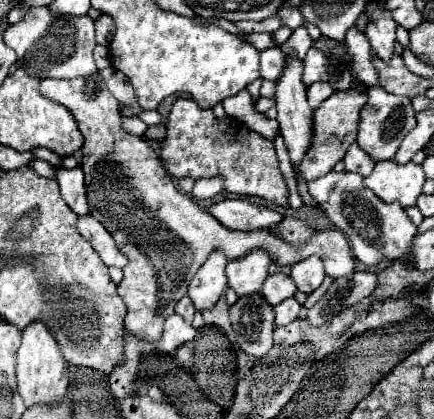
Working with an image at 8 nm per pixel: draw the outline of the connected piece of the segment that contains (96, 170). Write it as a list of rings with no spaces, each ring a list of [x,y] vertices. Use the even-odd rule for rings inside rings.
[[[95,76],[73,80],[47,78],[41,82],[41,92],[73,112],[85,138],[81,148],[81,168],[85,172],[91,216],[97,218],[109,234],[113,234],[119,250],[127,256],[123,280],[117,290],[127,306],[125,328],[129,332],[145,340],[161,338],[163,322],[173,314],[175,304],[187,294],[193,274],[215,248],[221,248],[227,258],[241,258],[253,248],[263,248],[283,266],[291,266],[297,260],[315,254],[323,260],[325,272],[333,278],[351,276],[355,272],[355,258],[339,230],[317,232],[307,246],[295,250],[273,238],[269,230],[237,232],[221,226],[221,222],[217,222],[217,218],[213,218],[205,208],[177,190],[175,182],[165,172],[161,158],[147,140],[131,136],[121,128],[121,106],[103,80]]]

